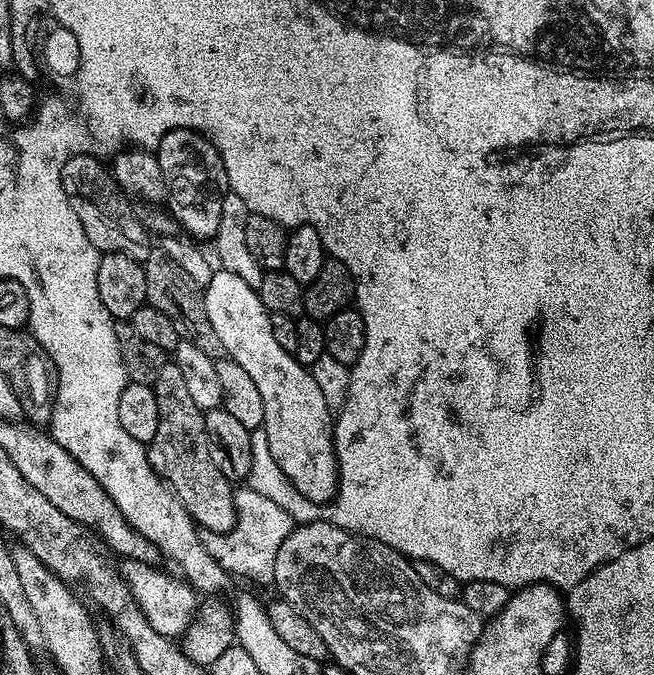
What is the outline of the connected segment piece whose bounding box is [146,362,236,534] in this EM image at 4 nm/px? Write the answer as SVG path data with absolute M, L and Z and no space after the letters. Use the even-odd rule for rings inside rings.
M175 362L162 366L154 389L158 404L158 432L146 445L148 461L157 476L172 489L186 506L193 520L205 533L223 534L236 527L236 497L233 485L214 466L210 458L210 442L206 434L204 412L194 406L194 398L182 379L182 370Z

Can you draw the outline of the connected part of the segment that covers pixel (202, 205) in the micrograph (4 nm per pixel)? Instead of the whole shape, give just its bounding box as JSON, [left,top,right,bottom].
[154,128,229,241]

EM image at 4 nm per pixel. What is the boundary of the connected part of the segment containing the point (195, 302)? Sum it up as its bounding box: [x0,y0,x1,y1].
[143,250,226,360]

